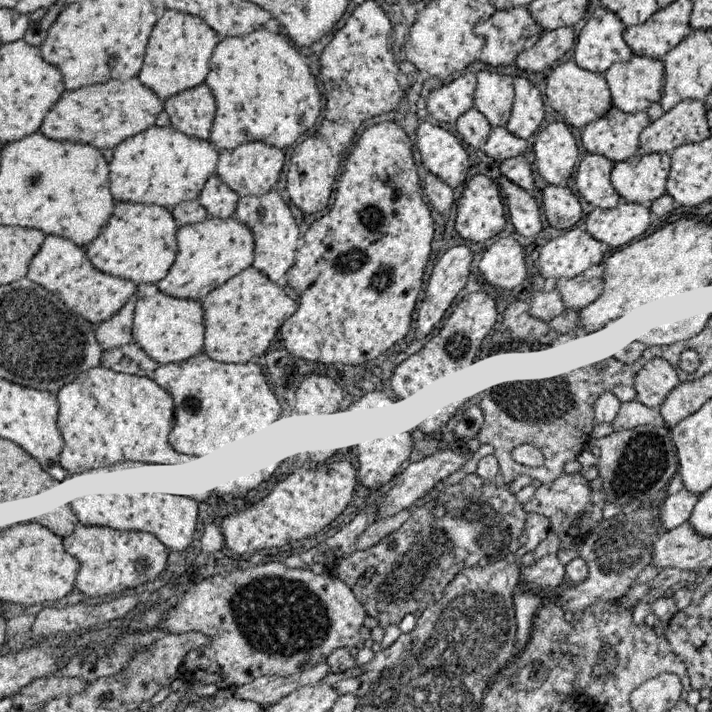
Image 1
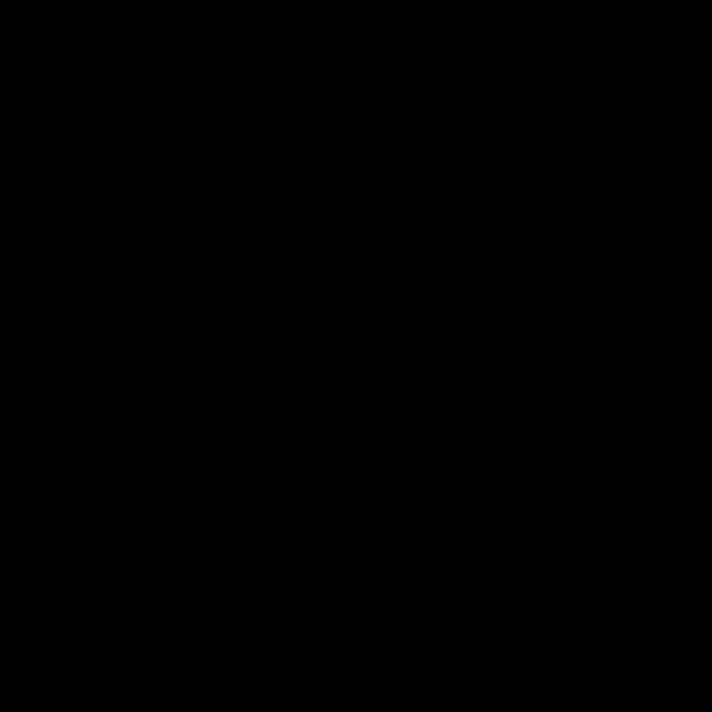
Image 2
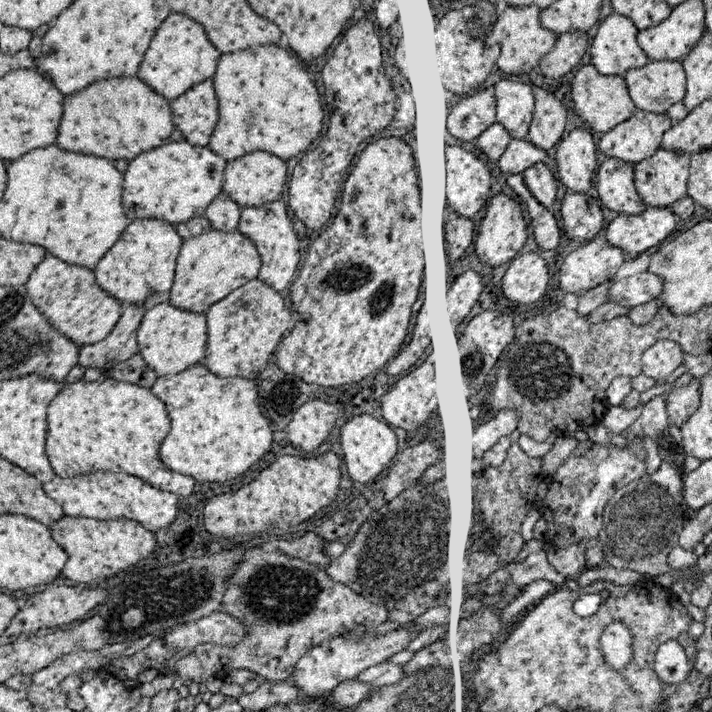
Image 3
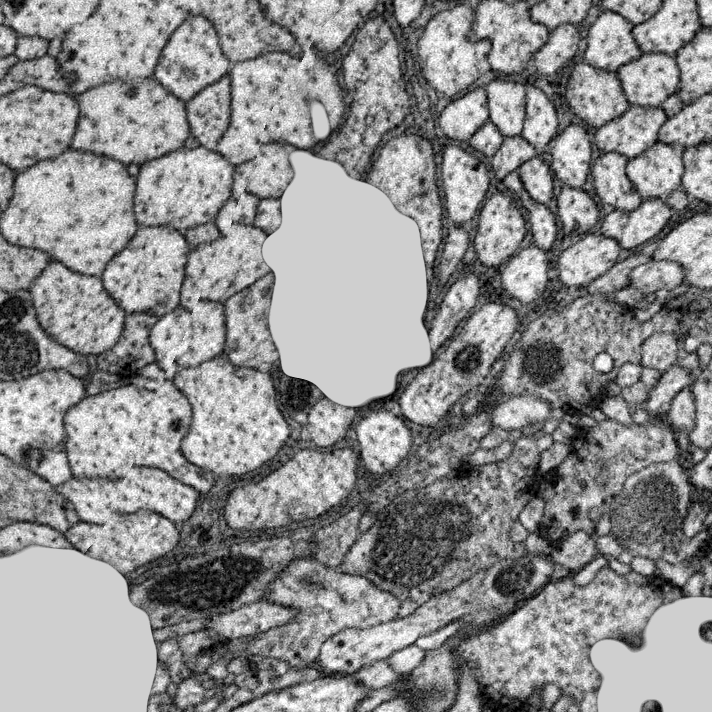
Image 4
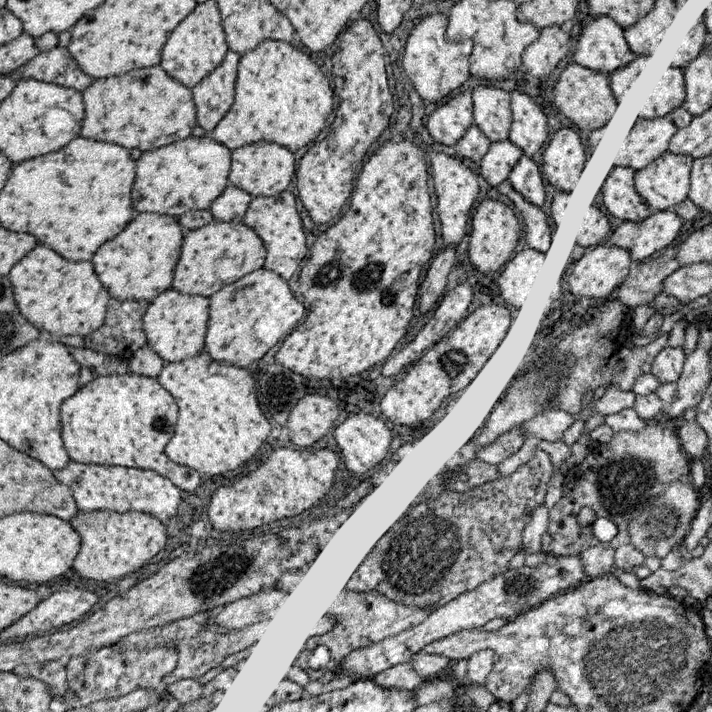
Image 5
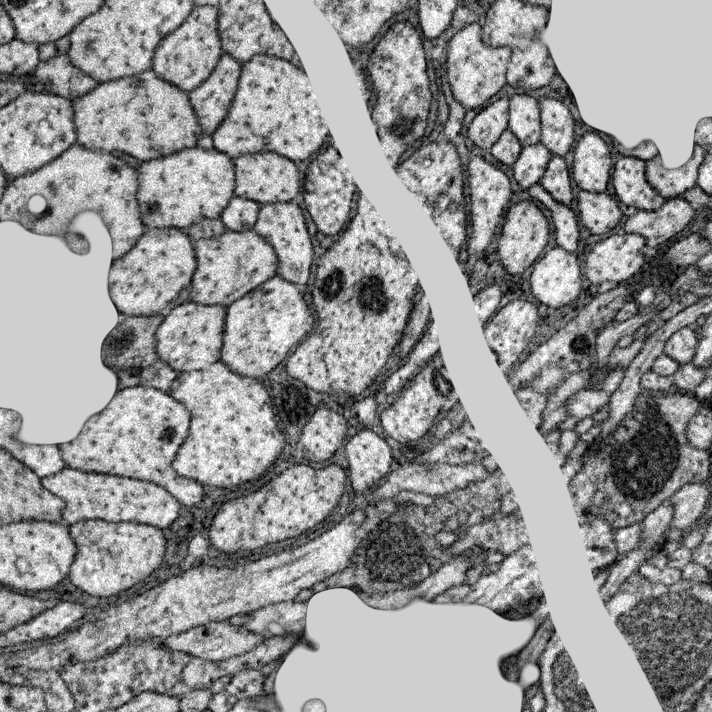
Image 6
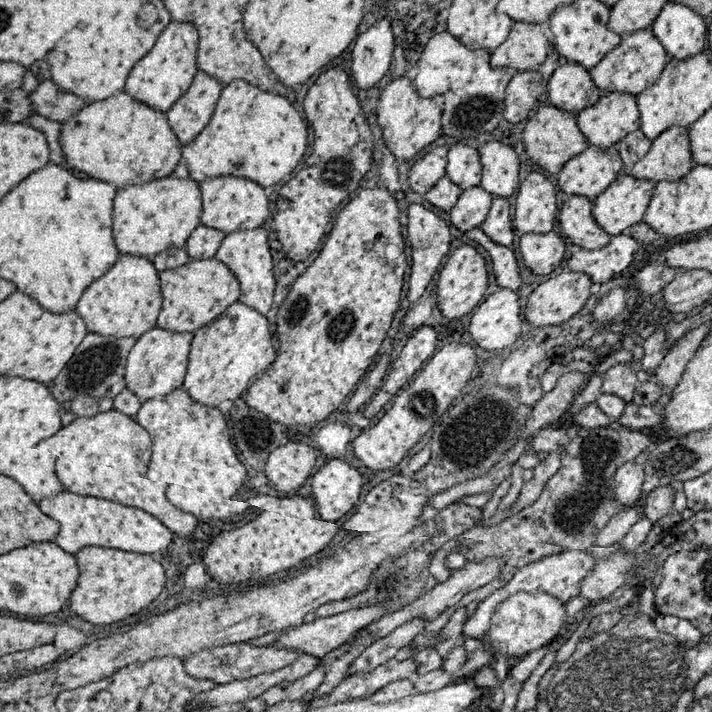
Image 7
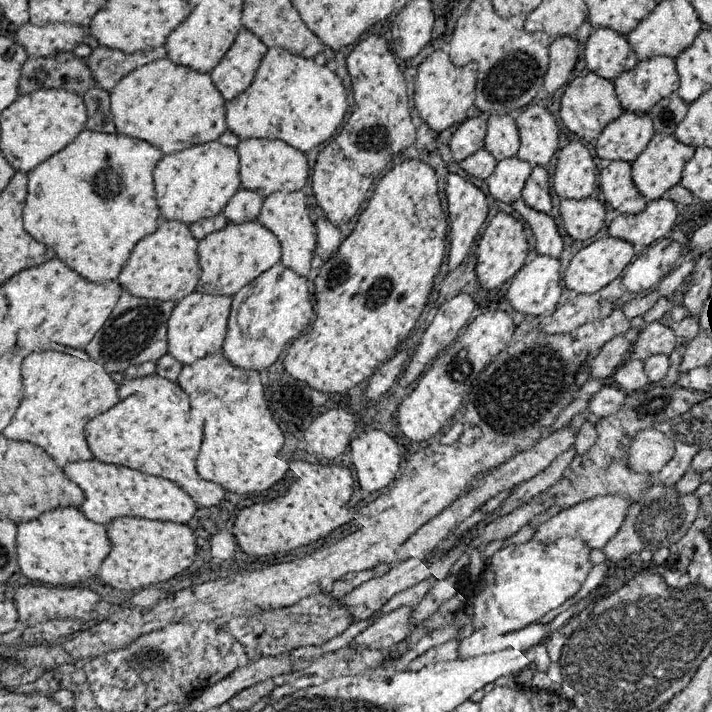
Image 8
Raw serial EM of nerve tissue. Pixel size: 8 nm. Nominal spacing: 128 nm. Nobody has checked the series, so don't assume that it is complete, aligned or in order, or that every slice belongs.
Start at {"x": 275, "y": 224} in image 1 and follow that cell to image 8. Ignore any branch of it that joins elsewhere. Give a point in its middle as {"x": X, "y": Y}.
{"x": 284, "y": 213}

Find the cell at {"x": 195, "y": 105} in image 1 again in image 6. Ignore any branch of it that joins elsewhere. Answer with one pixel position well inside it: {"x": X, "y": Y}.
{"x": 212, "y": 102}

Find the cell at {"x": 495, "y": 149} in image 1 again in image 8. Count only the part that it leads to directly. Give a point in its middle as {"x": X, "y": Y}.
{"x": 506, "y": 183}

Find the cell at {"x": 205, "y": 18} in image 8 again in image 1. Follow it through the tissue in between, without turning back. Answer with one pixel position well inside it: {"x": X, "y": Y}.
{"x": 178, "y": 57}

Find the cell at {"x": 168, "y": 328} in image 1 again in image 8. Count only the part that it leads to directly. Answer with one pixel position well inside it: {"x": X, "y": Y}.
{"x": 198, "y": 326}

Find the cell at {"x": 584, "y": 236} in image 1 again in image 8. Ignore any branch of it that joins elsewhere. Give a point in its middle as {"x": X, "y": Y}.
{"x": 594, "y": 267}

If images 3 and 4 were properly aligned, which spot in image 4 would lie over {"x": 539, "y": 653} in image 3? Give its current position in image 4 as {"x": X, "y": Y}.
{"x": 538, "y": 646}

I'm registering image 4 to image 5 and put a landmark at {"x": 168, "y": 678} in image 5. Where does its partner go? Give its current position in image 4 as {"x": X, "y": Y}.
{"x": 183, "y": 678}

